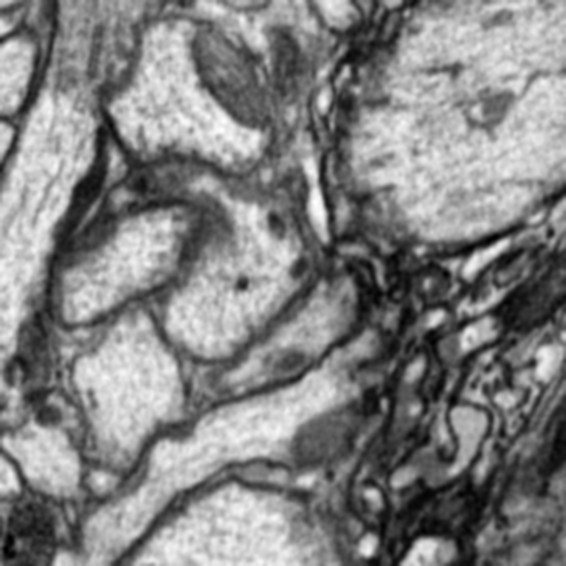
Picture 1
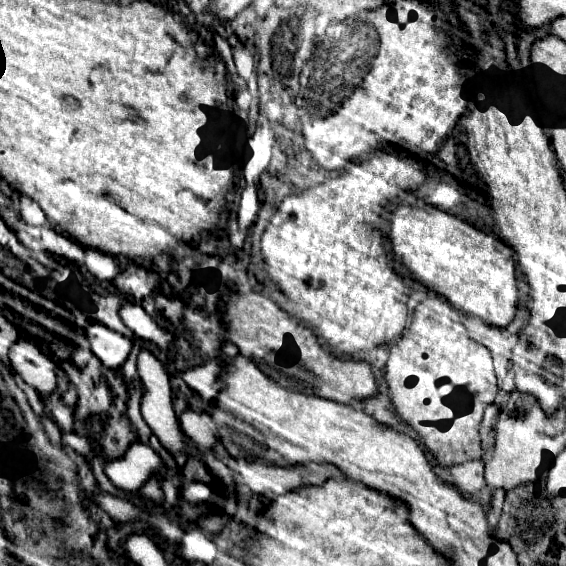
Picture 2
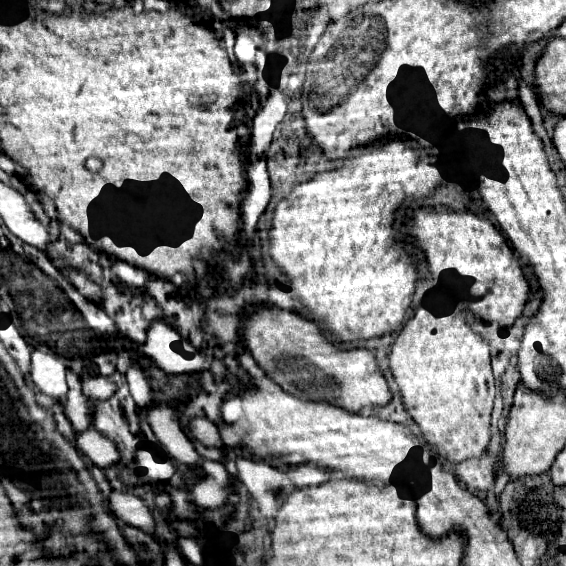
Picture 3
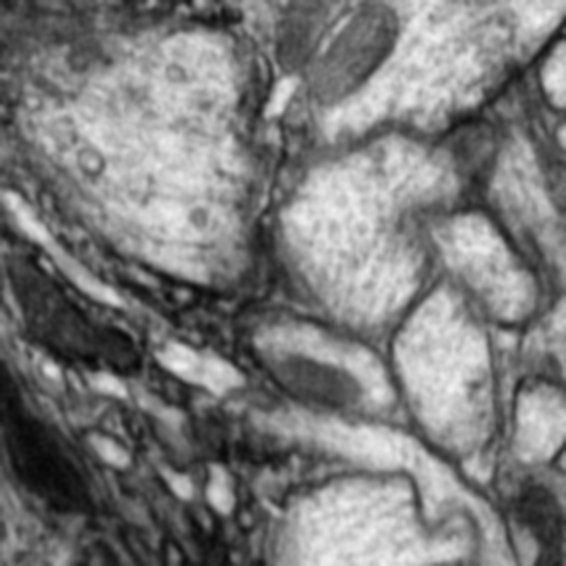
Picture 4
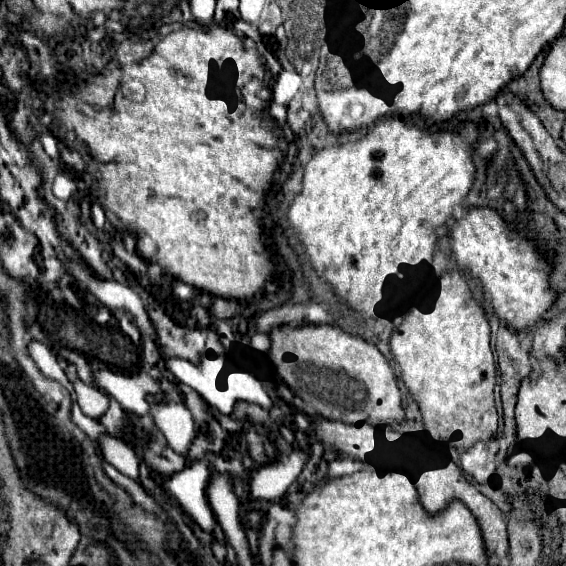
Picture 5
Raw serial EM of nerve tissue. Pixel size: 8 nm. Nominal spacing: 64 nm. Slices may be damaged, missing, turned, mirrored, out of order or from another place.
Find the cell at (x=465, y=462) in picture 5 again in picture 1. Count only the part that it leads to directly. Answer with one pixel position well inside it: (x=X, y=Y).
(x=103, y=485)

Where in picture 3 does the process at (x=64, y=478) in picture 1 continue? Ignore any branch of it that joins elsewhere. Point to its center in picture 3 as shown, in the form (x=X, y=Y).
(x=540, y=425)

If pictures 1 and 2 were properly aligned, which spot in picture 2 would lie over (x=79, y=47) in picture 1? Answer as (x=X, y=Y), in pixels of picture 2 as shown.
(x=486, y=47)

